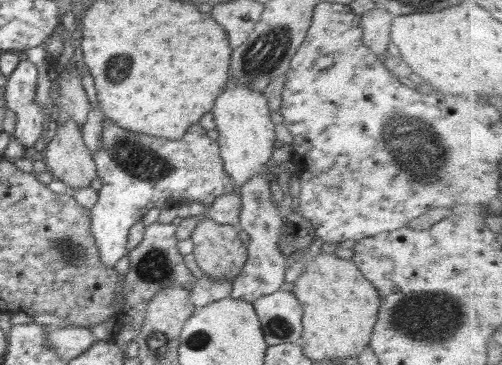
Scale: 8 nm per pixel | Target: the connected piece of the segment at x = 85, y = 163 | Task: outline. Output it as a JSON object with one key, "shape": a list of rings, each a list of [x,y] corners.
{"shape":[[[73,119],[58,125],[42,158],[52,177],[71,187],[70,191],[90,186],[92,179],[97,177],[91,151],[83,142],[81,128]]]}

